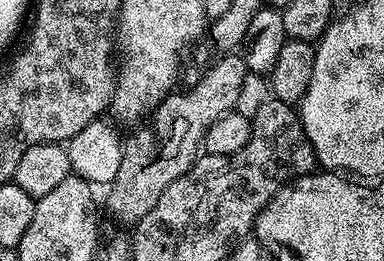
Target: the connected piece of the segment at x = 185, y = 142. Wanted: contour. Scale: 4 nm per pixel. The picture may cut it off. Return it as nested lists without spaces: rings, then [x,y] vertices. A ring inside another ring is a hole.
[[[243,55],[221,56],[224,57],[217,64],[210,65],[205,70],[204,77],[189,92],[176,90],[160,101],[150,116],[152,128],[129,140],[127,137],[122,164],[118,166],[114,182],[107,189],[109,214],[117,216],[127,226],[135,225],[137,220],[141,220],[150,206],[158,202],[162,190],[166,190],[170,182],[192,168],[198,159],[208,127],[235,109],[238,94],[242,94],[242,82],[250,73],[244,64]]]

